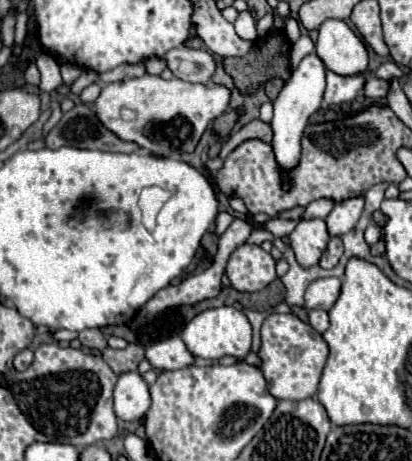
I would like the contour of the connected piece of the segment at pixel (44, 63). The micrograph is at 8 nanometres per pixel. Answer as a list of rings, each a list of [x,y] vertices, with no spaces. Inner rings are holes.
[[[41,54],[37,58],[37,68],[41,72],[41,84],[39,84],[41,92],[53,92],[53,90],[65,86],[65,82],[61,80],[61,74],[59,74],[59,66],[51,56]]]

